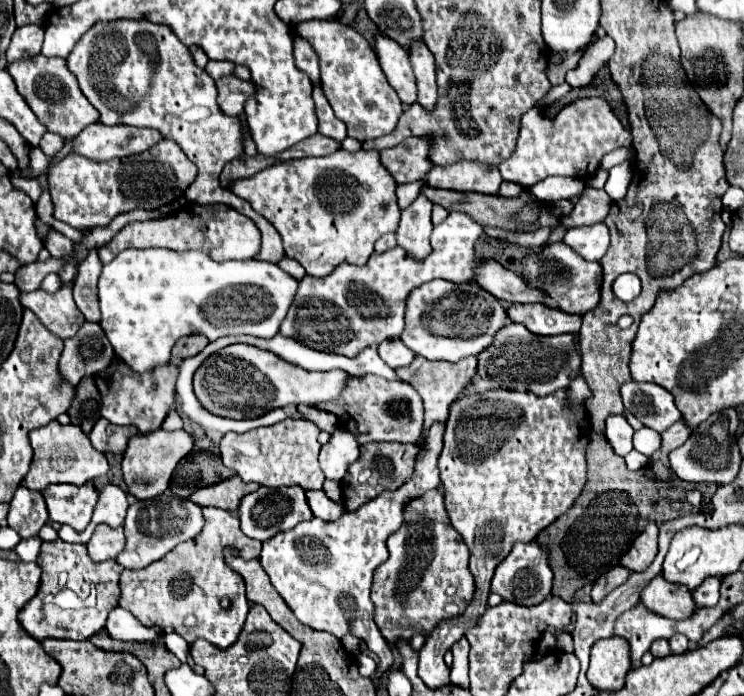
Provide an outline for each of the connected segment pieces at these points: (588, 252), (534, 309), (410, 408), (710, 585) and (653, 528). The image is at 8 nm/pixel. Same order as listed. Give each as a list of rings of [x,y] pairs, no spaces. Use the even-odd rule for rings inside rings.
[[[598,223],[592,226],[570,228],[564,238],[564,244],[574,248],[586,260],[602,260],[610,244],[608,226]]]
[[[510,304],[508,318],[512,322],[524,324],[532,334],[556,336],[564,332],[578,332],[582,318],[576,314],[566,314],[556,308],[542,304]]]
[[[350,376],[346,390],[334,402],[322,402],[322,406],[314,406],[316,410],[326,410],[336,414],[338,426],[350,430],[360,444],[368,442],[410,442],[418,444],[422,438],[422,398],[420,394],[402,380],[384,380],[382,376]]]
[[[706,578],[692,594],[698,606],[714,606],[720,598],[720,578]]]
[[[648,522],[646,530],[634,540],[626,556],[622,556],[620,564],[630,572],[644,572],[652,564],[656,552],[658,552],[658,526],[654,522]]]

